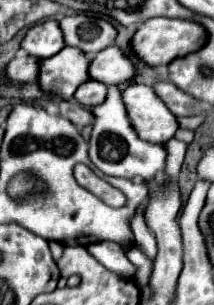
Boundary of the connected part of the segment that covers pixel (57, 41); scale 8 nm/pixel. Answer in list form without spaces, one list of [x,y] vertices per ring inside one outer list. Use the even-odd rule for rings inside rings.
[[[46,20],[42,24],[32,26],[26,32],[20,46],[30,56],[36,56],[36,58],[50,58],[50,56],[58,54],[64,48],[64,38],[62,38],[62,32],[58,28],[58,22]]]

